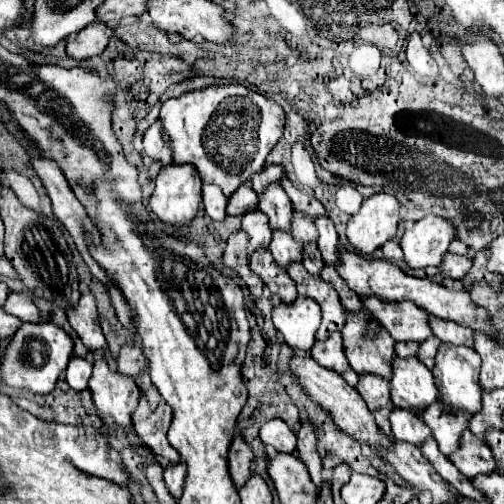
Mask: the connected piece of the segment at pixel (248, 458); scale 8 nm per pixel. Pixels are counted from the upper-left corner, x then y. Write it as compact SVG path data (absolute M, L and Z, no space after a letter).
M240 433L234 435L230 449L228 449L228 473L236 489L240 489L252 475L252 451L244 443Z

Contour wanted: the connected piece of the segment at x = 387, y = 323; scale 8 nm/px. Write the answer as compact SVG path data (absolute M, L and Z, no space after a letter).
M364 299L364 305L388 329L394 341L422 343L432 337L428 313L410 301L386 305L378 299Z

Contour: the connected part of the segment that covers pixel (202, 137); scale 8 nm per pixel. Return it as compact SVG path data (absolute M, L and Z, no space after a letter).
M240 83L212 85L164 101L160 109L164 133L170 137L176 165L194 165L204 183L214 183L230 197L238 185L264 169L266 155L282 137L284 111L278 103Z

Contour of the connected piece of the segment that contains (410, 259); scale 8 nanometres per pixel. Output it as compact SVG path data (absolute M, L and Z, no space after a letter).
M428 215L420 221L408 223L400 247L404 251L404 263L410 269L438 267L448 245L456 237L454 227L436 215Z

